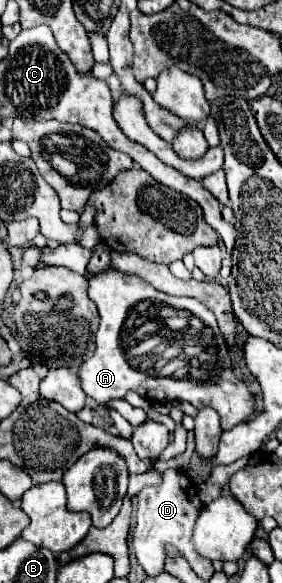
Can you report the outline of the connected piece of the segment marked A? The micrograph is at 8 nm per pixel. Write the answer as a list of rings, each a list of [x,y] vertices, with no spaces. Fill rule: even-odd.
[[[62,244],[58,248],[42,248],[42,262],[44,264],[52,264],[52,266],[66,266],[82,276],[88,278],[88,296],[90,300],[98,306],[98,314],[100,314],[100,328],[96,334],[96,352],[90,360],[84,362],[84,366],[80,366],[80,380],[82,380],[82,388],[88,396],[92,396],[98,404],[106,404],[110,400],[118,400],[124,398],[130,390],[138,392],[142,398],[150,400],[150,402],[174,402],[174,400],[186,400],[190,404],[194,404],[196,408],[214,408],[220,418],[222,418],[222,430],[230,430],[236,424],[248,420],[254,410],[256,410],[256,402],[252,392],[248,390],[248,386],[234,374],[232,362],[230,362],[230,352],[228,346],[218,330],[216,324],[216,316],[204,308],[202,302],[192,300],[192,298],[180,298],[180,296],[170,296],[164,294],[160,290],[156,290],[152,284],[148,284],[146,280],[138,278],[138,276],[130,276],[130,274],[122,274],[118,270],[108,270],[103,274],[88,274],[86,266],[90,260],[92,252],[88,248],[82,248],[78,244]],[[142,300],[152,300],[152,302],[162,302],[162,304],[170,304],[172,308],[182,308],[192,312],[196,318],[200,318],[206,326],[212,328],[214,332],[214,358],[212,362],[204,364],[204,380],[196,380],[196,378],[162,378],[162,376],[150,376],[148,372],[136,370],[134,366],[130,366],[130,362],[126,360],[124,348],[122,348],[122,328],[124,322],[128,318],[128,312]]]

